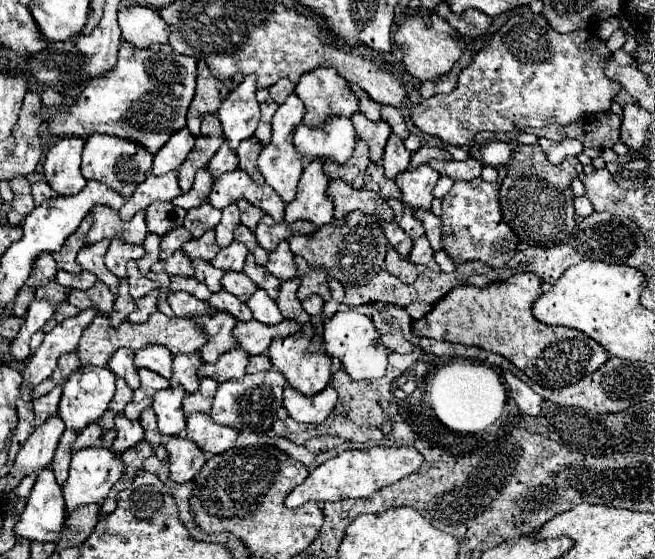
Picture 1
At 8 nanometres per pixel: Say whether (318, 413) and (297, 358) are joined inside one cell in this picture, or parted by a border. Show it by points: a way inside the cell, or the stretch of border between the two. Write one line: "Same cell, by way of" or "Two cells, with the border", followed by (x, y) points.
Two cells, with the border (286, 384), (289, 384), (294, 390), (300, 391), (303, 395), (308, 396), (320, 393), (330, 384)

